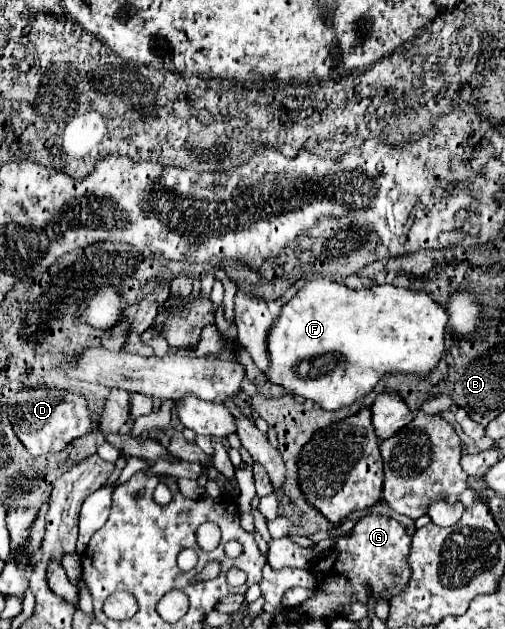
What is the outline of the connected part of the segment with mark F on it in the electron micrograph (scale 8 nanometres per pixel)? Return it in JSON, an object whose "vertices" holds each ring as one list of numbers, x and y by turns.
{"vertices":[[314,279,284,305,282,315,270,329,268,353,272,367,266,371,266,377,286,391,322,405,326,411,350,407,368,395,386,373,410,373,418,379,430,375,444,355,446,323,446,311,422,289,412,291,394,285,374,285,354,291,344,283]]}

